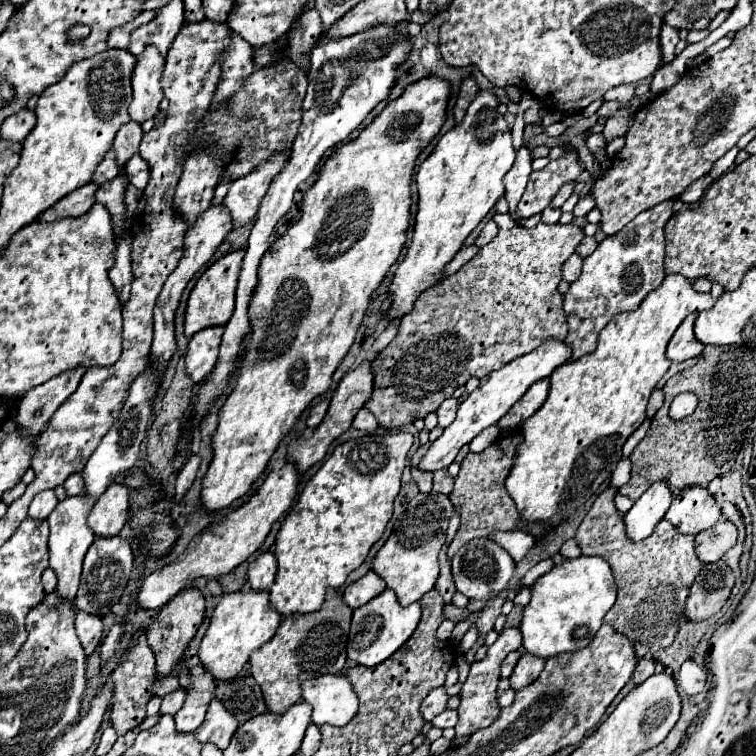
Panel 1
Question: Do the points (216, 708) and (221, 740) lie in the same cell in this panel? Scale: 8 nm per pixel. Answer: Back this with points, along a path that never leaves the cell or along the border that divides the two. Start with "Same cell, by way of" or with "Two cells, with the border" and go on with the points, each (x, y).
Same cell, by way of (224, 738)

